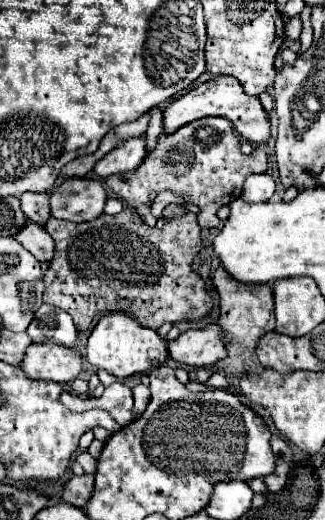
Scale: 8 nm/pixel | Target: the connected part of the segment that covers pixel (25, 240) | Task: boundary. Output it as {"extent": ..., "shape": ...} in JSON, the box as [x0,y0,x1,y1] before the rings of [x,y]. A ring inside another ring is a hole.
{"extent":[16,222,54,264],"shape":[[[28,222],[28,226],[18,232],[16,240],[28,252],[32,252],[40,262],[48,264],[54,258],[54,240],[50,238],[50,234],[42,226],[38,226],[34,222]]]}

